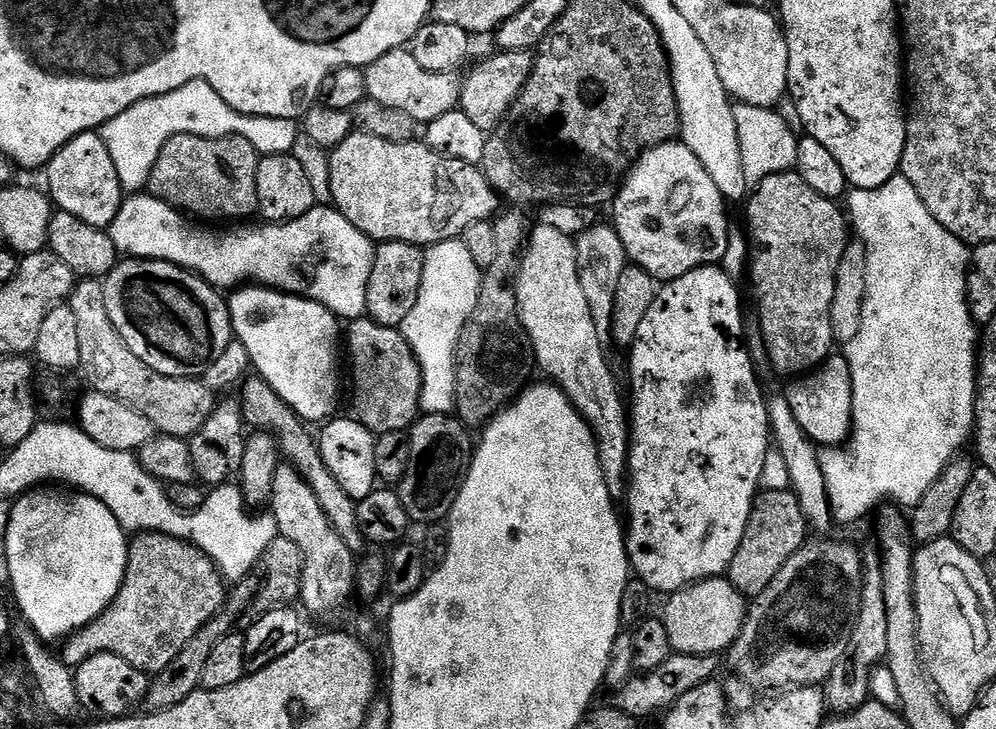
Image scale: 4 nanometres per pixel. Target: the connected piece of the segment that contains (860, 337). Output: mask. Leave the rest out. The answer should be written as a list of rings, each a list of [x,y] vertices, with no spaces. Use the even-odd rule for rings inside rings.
[[[902,174],[890,178],[890,182],[878,186],[874,190],[852,188],[847,193],[847,200],[846,212],[850,217],[855,239],[864,247],[866,298],[862,306],[862,326],[858,330],[858,335],[846,346],[850,378],[852,379],[850,443],[847,446],[828,446],[819,453],[820,469],[828,483],[828,501],[832,507],[832,519],[837,525],[852,524],[855,520],[862,519],[868,511],[871,513],[877,506],[888,501],[912,510],[923,498],[923,495],[930,490],[931,484],[943,473],[949,461],[957,455],[956,447],[967,436],[969,439],[974,428],[976,393],[978,391],[978,325],[972,319],[972,312],[968,308],[969,245],[963,244],[957,236],[950,234],[950,230],[946,230],[946,226],[942,226],[942,222],[938,222],[938,218],[934,218],[934,214],[930,214],[930,210],[926,210],[918,190],[914,190],[914,186]]]

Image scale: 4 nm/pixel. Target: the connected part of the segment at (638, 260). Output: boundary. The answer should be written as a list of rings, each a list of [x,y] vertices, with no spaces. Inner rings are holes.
[[[669,142],[667,144],[655,144],[654,147],[645,148],[644,151],[641,152],[636,163],[633,164],[631,172],[625,176],[615,200],[613,200],[610,205],[610,211],[612,211],[610,220],[615,227],[616,233],[622,238],[622,246],[626,250],[629,261],[631,261],[635,267],[646,270],[646,274],[650,274],[653,280],[657,282],[667,282],[669,280],[682,278],[682,274],[690,274],[690,270],[716,266],[721,263],[723,256],[726,254],[728,230],[730,227],[728,212],[724,207],[726,207],[724,196],[718,190],[718,186],[714,186],[714,178],[710,178],[710,174],[706,174],[706,166],[702,166],[702,162],[698,162],[694,150],[687,148],[683,142]]]

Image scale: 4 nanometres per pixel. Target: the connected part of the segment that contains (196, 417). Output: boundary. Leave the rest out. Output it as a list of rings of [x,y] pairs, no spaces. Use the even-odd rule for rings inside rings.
[[[77,279],[66,303],[78,328],[79,371],[92,383],[89,384],[91,391],[110,394],[138,410],[138,414],[146,414],[157,433],[191,438],[200,431],[206,418],[210,418],[218,407],[217,393],[211,392],[203,379],[167,376],[150,370],[150,366],[122,342],[118,330],[114,330],[114,322],[110,322],[110,314],[106,314],[104,285],[99,279]]]

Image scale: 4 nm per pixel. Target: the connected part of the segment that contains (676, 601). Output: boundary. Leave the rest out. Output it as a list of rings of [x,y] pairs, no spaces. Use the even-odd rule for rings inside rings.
[[[724,576],[687,584],[667,597],[662,619],[666,626],[666,638],[670,638],[673,653],[716,656],[724,654],[740,637],[744,620],[748,616],[749,601]]]

